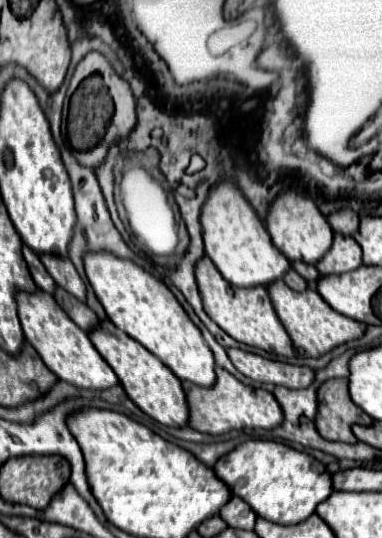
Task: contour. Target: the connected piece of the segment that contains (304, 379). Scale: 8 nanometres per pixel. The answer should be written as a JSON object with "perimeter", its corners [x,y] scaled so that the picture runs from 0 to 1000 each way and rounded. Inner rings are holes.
{"perimeter":[[[610,645],[594,649],[594,660],[599,660],[605,675],[641,701],[678,708],[678,712],[715,712],[715,716],[741,716],[741,719],[762,719],[762,723],[788,723],[788,719],[814,716],[814,708],[819,708],[819,690],[809,682],[709,671],[709,667],[694,667],[657,652],[610,649]]]}

